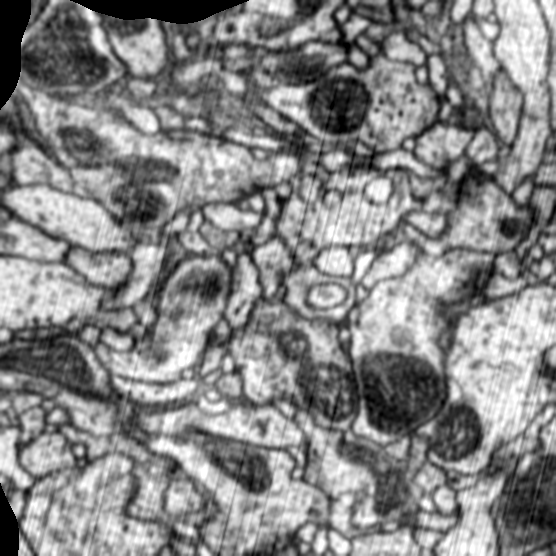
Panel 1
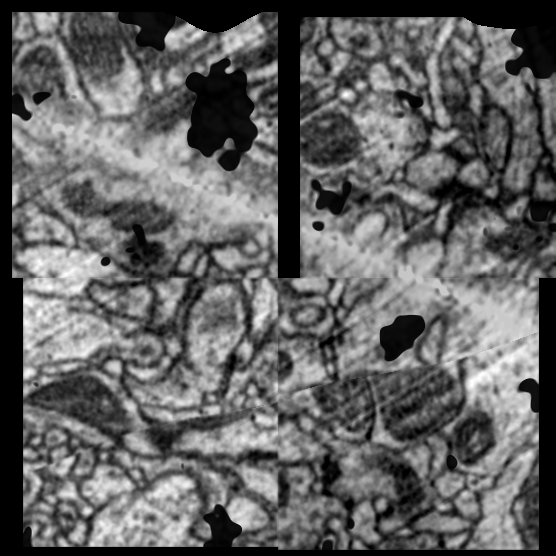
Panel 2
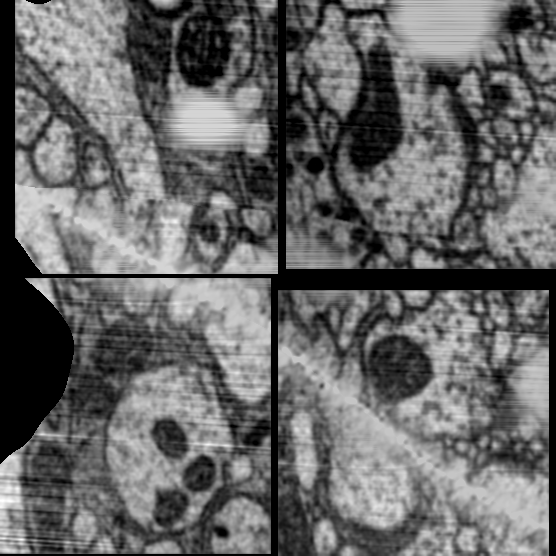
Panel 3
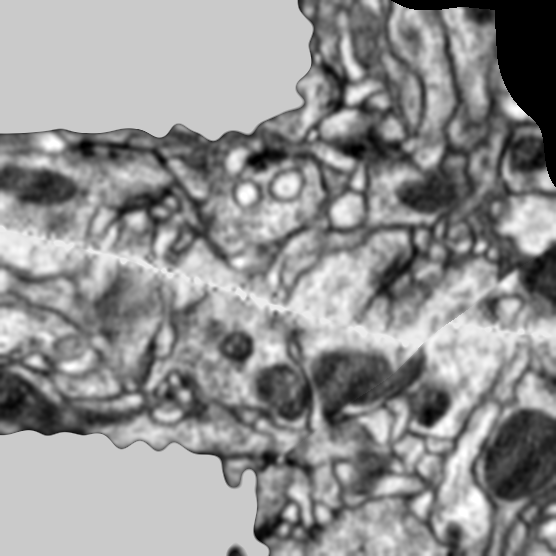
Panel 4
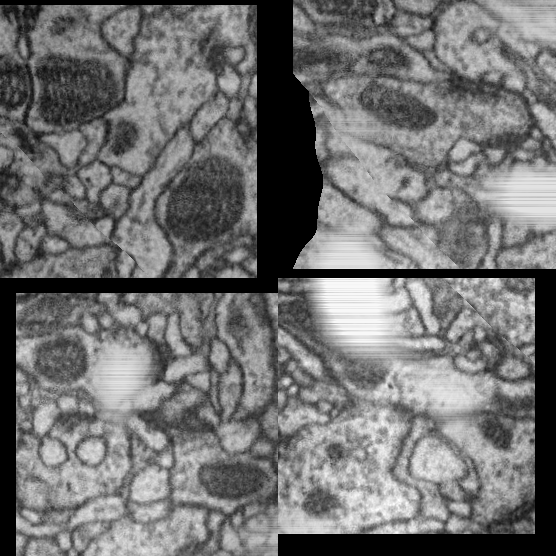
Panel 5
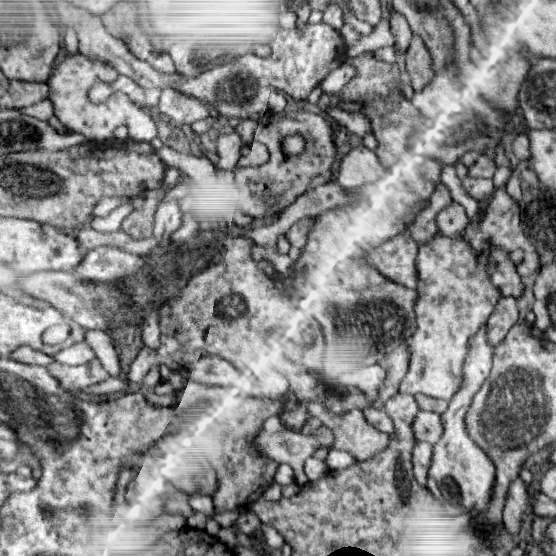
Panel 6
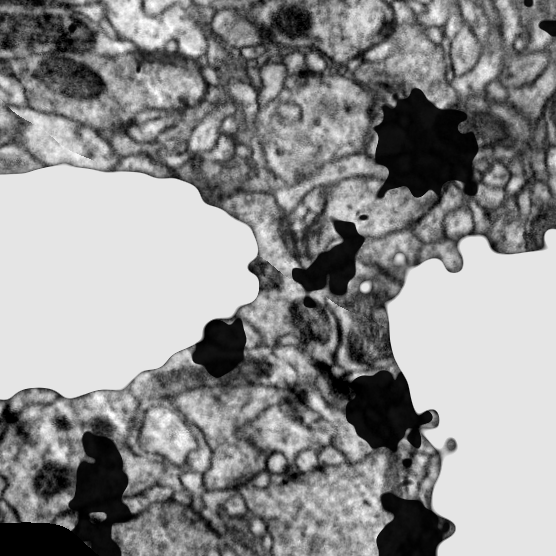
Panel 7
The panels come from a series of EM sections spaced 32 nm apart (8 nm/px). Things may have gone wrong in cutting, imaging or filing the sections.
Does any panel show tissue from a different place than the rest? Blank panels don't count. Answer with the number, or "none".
3

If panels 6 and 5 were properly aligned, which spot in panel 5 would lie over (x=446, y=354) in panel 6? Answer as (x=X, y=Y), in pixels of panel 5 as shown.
(x=150, y=134)

